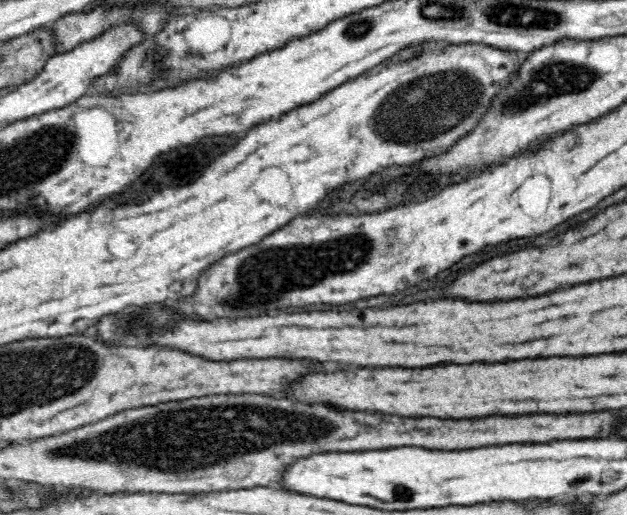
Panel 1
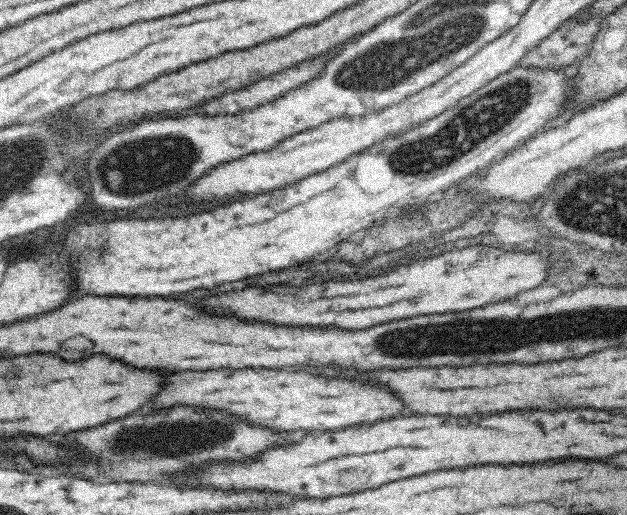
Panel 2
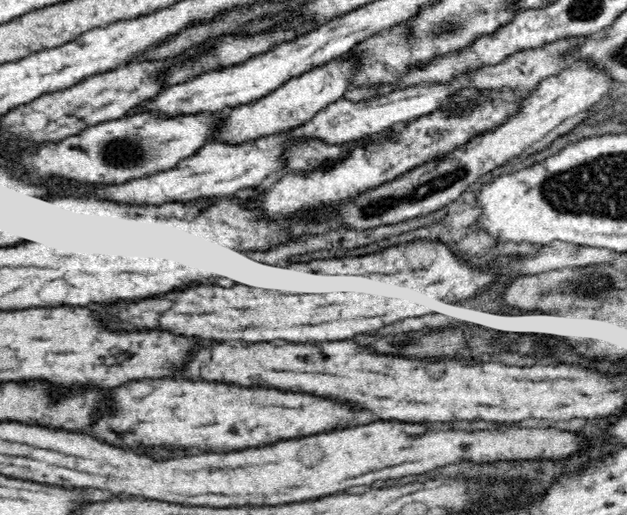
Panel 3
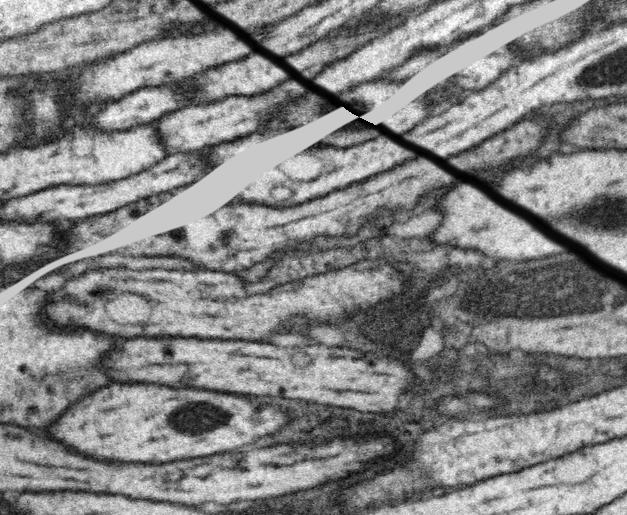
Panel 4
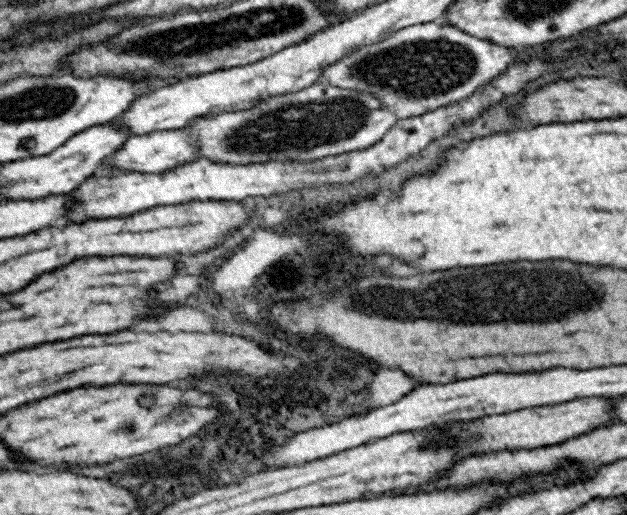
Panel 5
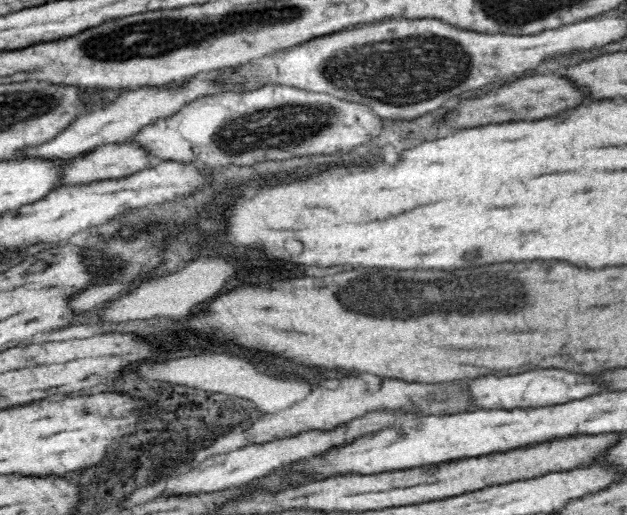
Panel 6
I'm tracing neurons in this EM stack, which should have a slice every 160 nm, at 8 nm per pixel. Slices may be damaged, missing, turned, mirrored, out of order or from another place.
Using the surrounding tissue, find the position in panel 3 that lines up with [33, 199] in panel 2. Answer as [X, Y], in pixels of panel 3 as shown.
[37, 180]

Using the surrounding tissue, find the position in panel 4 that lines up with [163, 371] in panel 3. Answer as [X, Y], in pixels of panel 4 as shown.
[176, 370]

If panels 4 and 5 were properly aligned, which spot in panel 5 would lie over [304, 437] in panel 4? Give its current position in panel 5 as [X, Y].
[295, 431]

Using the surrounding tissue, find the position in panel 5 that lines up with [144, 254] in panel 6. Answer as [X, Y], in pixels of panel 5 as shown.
[144, 254]

